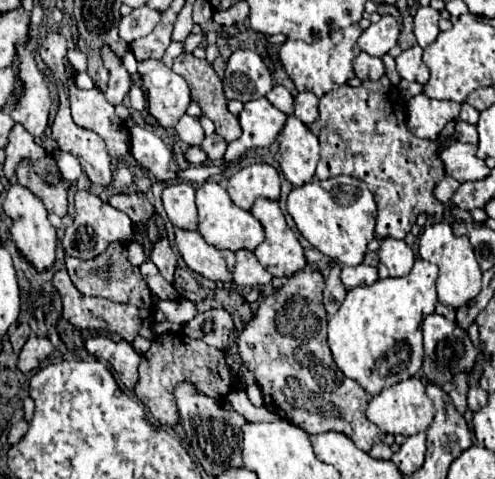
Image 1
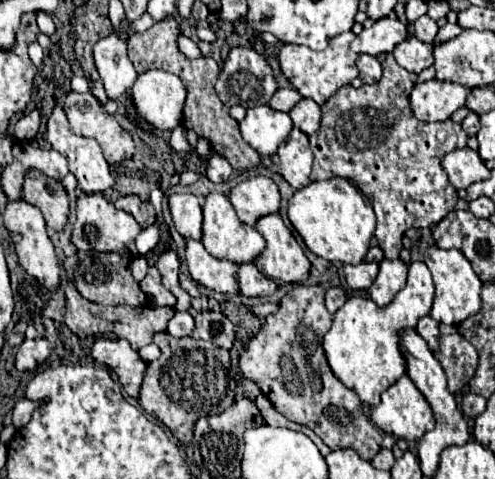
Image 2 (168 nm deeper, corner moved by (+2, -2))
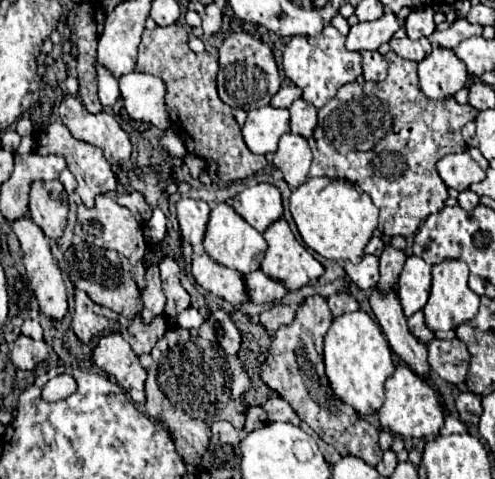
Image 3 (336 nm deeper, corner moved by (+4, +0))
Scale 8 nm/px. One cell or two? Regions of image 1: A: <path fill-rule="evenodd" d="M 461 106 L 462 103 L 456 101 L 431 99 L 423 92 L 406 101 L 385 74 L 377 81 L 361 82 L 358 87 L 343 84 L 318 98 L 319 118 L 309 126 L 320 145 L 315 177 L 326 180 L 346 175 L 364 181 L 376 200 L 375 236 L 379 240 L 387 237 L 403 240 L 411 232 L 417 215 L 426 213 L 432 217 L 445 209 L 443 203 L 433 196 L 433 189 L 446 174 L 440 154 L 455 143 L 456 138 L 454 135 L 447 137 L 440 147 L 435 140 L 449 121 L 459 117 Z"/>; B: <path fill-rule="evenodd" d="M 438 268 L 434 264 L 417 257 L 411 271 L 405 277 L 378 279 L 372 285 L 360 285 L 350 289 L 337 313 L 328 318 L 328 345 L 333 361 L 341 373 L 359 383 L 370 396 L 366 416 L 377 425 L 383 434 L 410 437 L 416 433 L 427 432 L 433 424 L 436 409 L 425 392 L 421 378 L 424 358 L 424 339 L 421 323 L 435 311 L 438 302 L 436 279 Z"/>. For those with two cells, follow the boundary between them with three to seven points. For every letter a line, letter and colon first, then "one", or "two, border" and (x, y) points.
A: two, border (407, 101), (405, 106), (406, 126), (415, 135), (434, 140)
B: two, border (418, 376), (415, 375), (400, 380), (383, 388), (371, 397)

